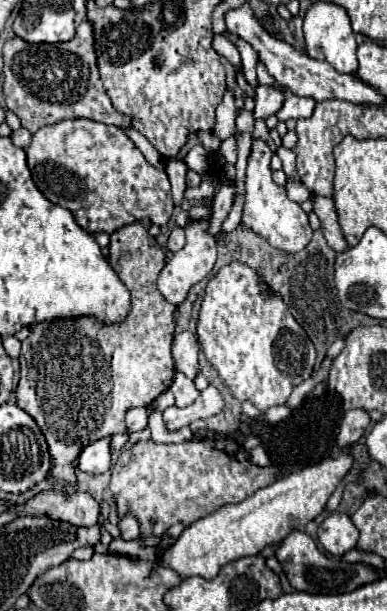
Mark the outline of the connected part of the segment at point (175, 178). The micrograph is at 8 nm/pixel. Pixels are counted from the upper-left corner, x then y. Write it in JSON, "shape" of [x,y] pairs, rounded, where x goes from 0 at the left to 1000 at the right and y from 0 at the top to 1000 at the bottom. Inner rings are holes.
{"shape":[[[475,262],[429,265],[429,285],[434,285],[439,301],[444,301],[444,327],[450,327],[450,337],[465,337],[470,327],[475,327],[481,282],[486,282],[486,272],[481,272]]]}

